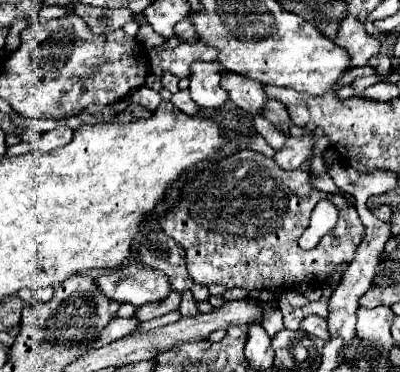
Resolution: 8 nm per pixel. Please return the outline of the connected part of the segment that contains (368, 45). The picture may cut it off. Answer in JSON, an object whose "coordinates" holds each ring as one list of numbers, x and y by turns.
{"coordinates":[[355,17,343,19,335,37,335,45,349,51,349,55,353,57,353,67,363,67,381,49,381,43,375,37,371,37,365,31,365,25,359,23]]}

